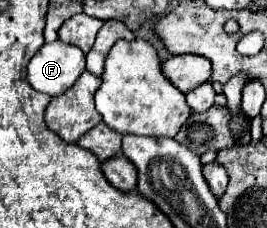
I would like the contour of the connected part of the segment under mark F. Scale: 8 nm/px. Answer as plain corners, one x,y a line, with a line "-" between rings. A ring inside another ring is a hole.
63,41
45,43
27,65
27,81
33,89
51,97
65,93
85,69
85,53

